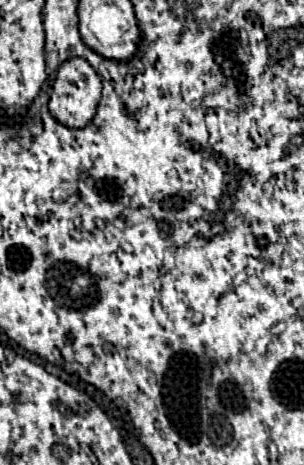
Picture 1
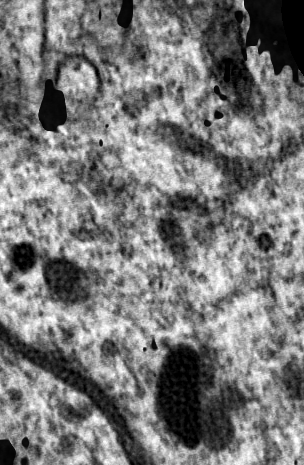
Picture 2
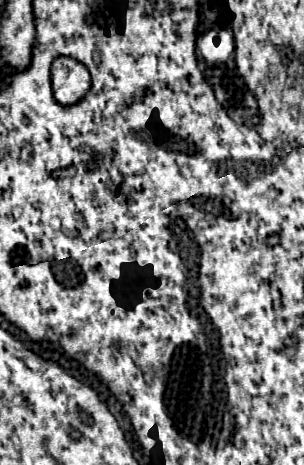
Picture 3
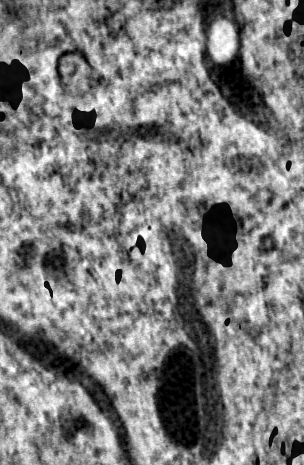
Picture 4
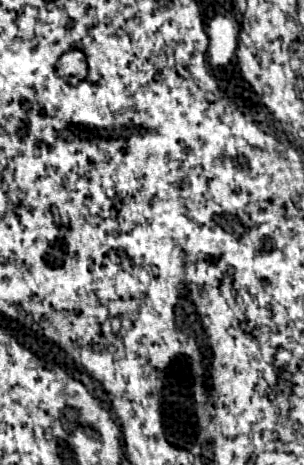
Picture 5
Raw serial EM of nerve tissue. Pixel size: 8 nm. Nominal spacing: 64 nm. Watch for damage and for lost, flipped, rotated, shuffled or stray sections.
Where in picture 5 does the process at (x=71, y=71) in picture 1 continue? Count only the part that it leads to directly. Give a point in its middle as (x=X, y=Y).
(x=72, y=66)

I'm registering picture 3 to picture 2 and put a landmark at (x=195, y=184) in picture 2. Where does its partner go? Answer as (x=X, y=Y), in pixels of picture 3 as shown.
(x=188, y=187)

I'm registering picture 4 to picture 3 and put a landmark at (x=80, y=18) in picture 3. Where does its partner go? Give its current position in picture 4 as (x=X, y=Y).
(x=87, y=15)

